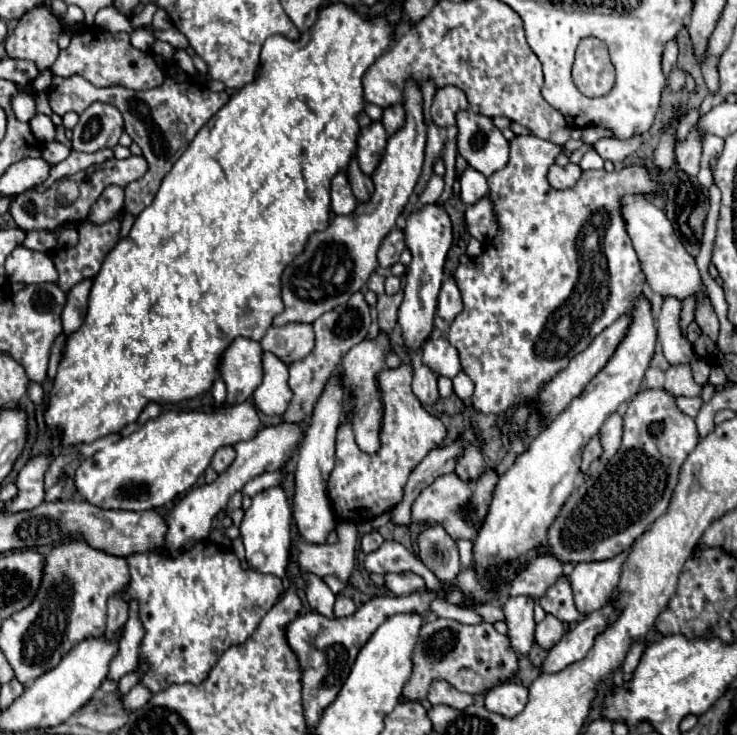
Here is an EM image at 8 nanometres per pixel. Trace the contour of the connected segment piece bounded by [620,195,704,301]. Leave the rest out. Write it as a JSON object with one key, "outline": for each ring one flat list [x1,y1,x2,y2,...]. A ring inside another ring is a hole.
{"outline":[[624,195,622,203,620,203,620,211,622,211,622,219,626,223,626,231,638,253,646,281,654,293,658,293,662,297,672,295,672,297,684,301,688,295,698,295,700,291,704,291,700,271,696,267,694,257,690,257,686,253,682,241,674,235,672,223,666,219,662,209,652,205,642,195]]}

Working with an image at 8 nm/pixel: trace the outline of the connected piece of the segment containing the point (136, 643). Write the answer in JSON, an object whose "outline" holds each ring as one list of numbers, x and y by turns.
{"outline":[[132,601,130,605,132,605,130,617,122,631,122,639,118,643,118,655,108,665,108,679,112,681,118,681,122,675,130,673,138,665,138,651,140,651,140,641,144,637,144,629,138,619,138,603]]}

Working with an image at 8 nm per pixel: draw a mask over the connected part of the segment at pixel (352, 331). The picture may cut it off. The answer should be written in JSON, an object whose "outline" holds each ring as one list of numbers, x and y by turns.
{"outline":[[354,293,348,303,344,307,338,307,330,313,324,313,318,321,314,321,314,333,316,333,316,347,314,351,300,363,290,365,290,389,292,389,292,401,288,405,288,409,282,415,284,423,304,423,306,419,310,419,312,409,316,399,322,393,324,383,330,379,330,375,336,371,342,355,358,345,364,337,366,331,370,327,370,309,362,297,362,293]]}

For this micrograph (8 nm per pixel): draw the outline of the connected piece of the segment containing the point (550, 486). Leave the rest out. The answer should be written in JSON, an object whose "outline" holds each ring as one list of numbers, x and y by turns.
{"outline":[[640,295,630,309,626,335,604,369,586,385,582,395,578,395,550,425,544,427,540,437,530,441,528,449,514,461,514,465,500,475,486,521,474,539,474,565,478,569,492,567,492,563,520,559,546,543,546,529,556,519,566,497,578,485,586,443,598,435,606,417,614,413,622,401,630,401,638,393,644,371,654,357,654,343,656,319,652,303,646,295]]}

